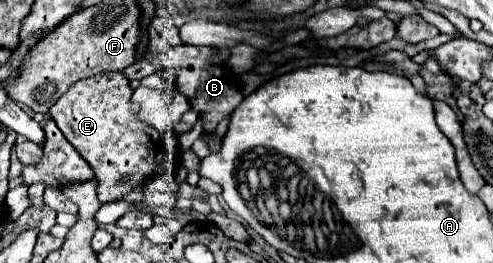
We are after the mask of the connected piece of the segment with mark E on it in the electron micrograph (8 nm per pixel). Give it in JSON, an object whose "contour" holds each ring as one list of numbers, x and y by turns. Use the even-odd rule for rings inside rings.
{"contour":[[109,72,97,74,93,78,85,78,75,82,49,110,49,116,55,120,57,128,63,136,77,148,77,152,89,162,95,172,95,180,99,182,97,196,99,202,113,202,125,196,133,186,143,184,151,178,159,168,157,152,161,146,161,138,151,136,151,126,137,120,139,106,131,102,131,86,125,74],[125,174,133,174,131,182,119,184]]}

